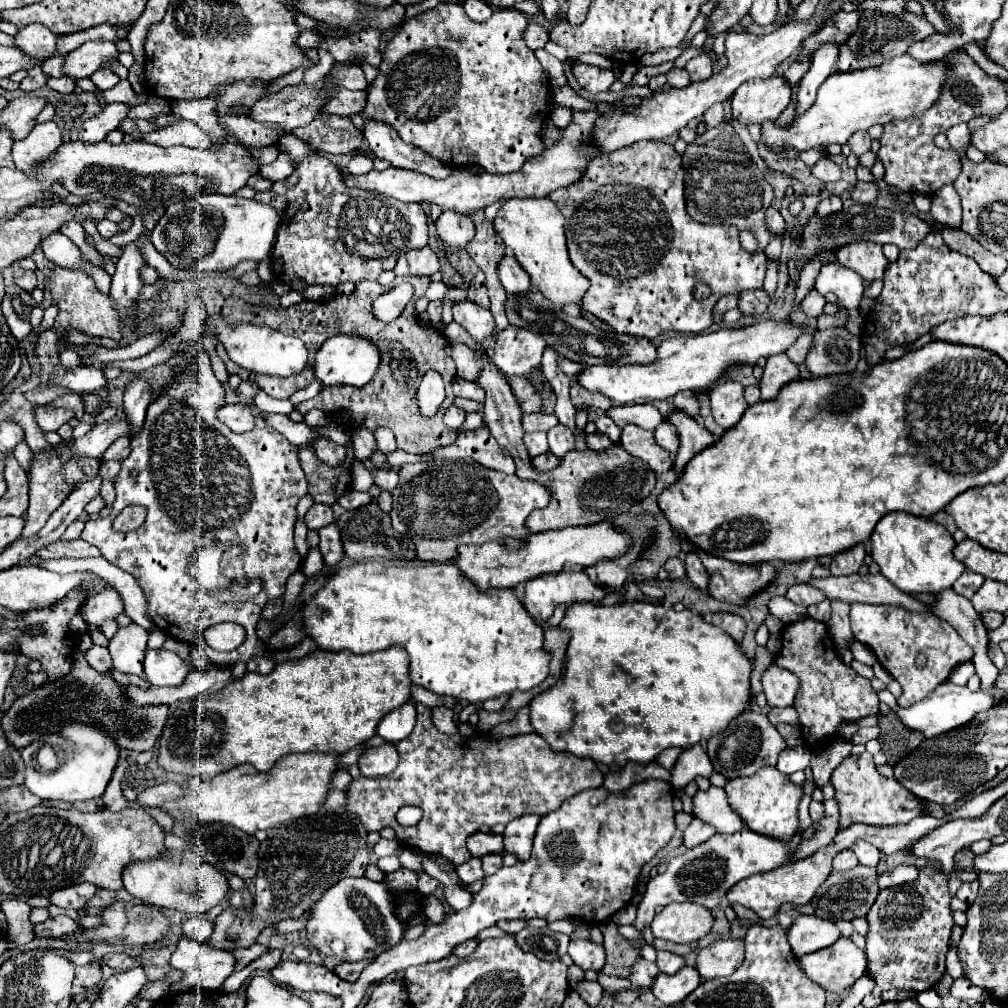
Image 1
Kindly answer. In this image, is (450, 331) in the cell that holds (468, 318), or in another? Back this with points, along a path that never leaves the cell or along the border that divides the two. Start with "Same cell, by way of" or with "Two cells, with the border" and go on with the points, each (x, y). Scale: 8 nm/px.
Two cells, with the border (454, 321), (462, 325), (470, 333), (472, 339), (480, 344)

